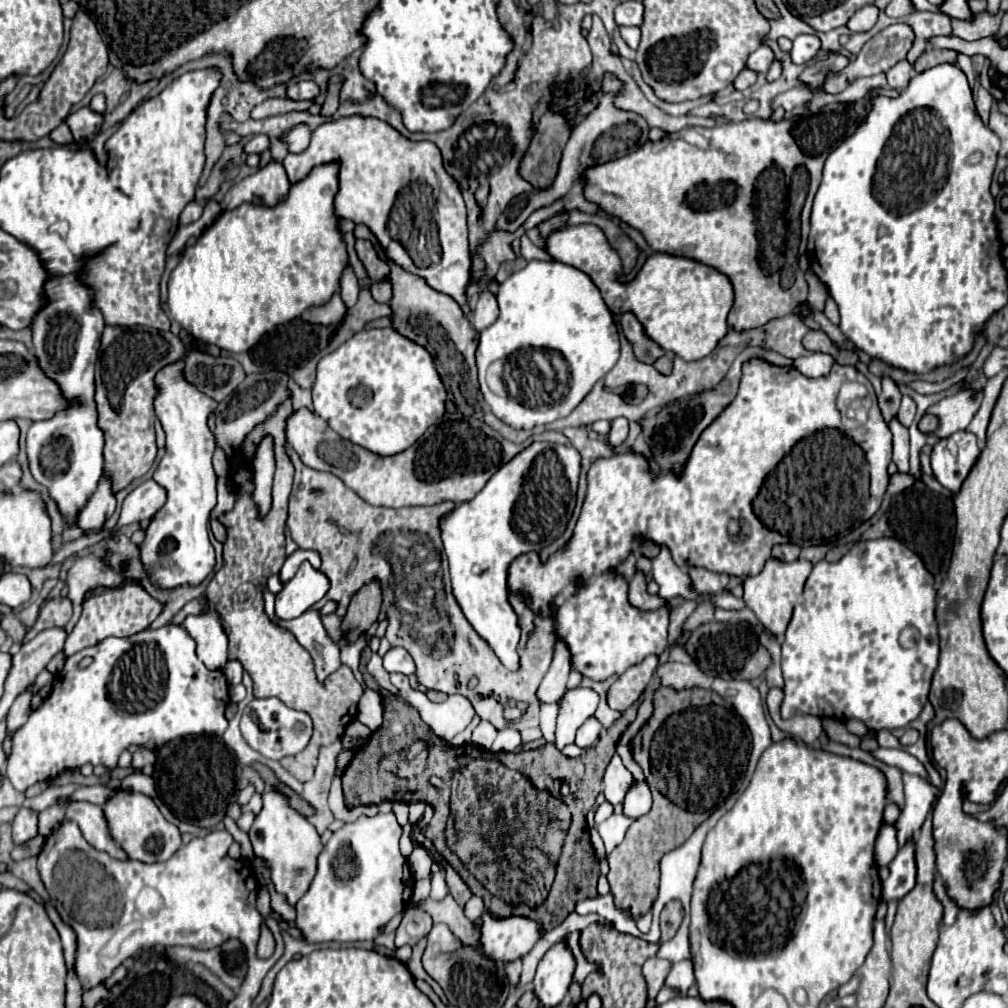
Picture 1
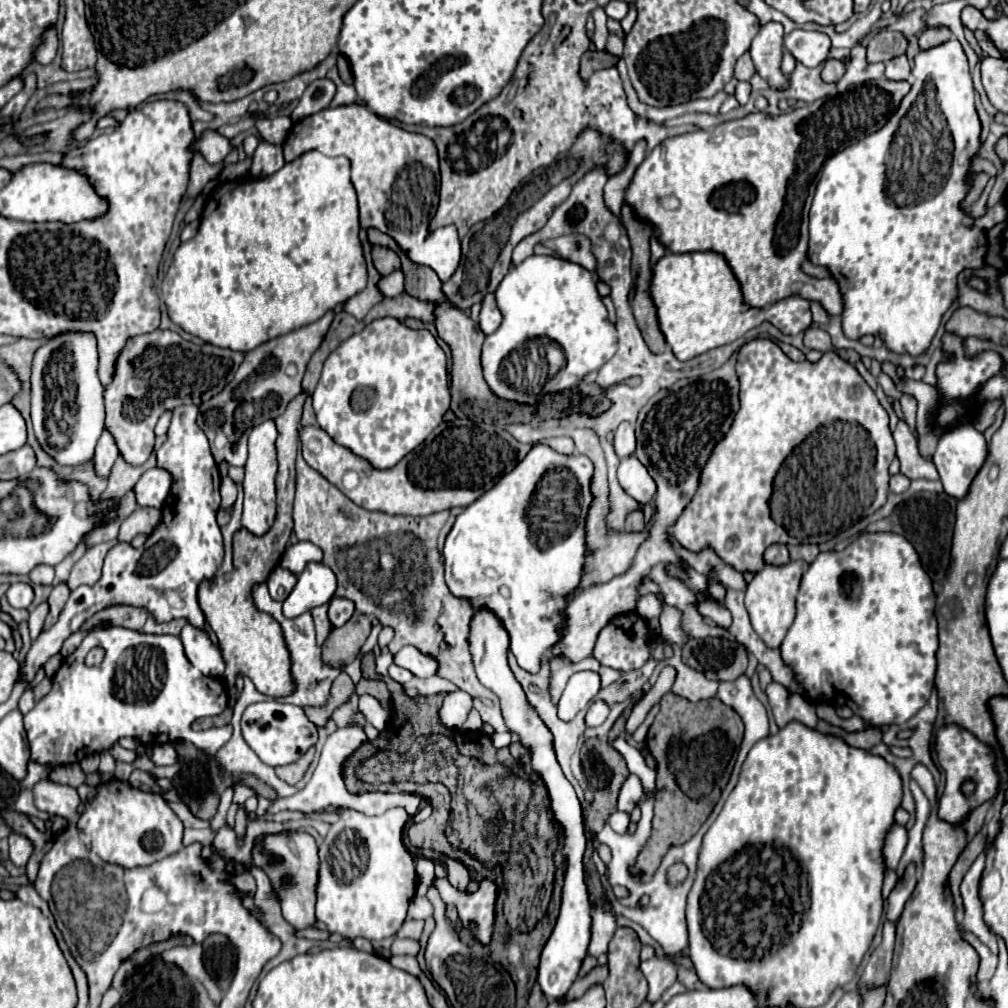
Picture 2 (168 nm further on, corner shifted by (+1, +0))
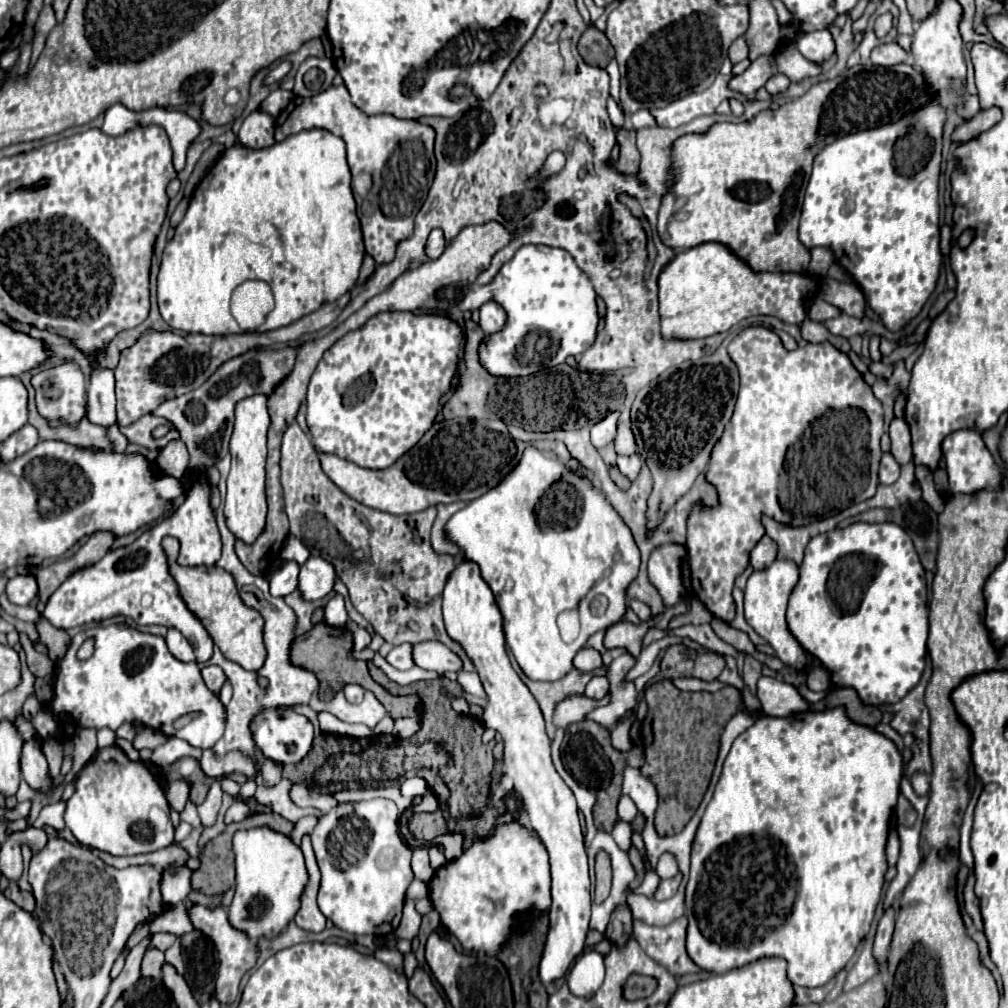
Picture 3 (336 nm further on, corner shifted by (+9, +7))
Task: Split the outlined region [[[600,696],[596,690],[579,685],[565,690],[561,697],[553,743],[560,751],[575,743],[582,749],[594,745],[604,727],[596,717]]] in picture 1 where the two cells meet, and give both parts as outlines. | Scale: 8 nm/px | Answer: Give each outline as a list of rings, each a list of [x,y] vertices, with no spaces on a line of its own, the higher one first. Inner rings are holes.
[[[579,685],[565,690],[561,697],[553,743],[560,751],[576,739],[577,729],[587,718],[596,715],[600,696],[596,690]]]
[[[593,715],[587,718],[587,720],[583,722],[583,725],[577,729],[574,743],[582,749],[588,749],[598,741],[602,731],[604,731],[602,722],[599,721],[596,715]]]

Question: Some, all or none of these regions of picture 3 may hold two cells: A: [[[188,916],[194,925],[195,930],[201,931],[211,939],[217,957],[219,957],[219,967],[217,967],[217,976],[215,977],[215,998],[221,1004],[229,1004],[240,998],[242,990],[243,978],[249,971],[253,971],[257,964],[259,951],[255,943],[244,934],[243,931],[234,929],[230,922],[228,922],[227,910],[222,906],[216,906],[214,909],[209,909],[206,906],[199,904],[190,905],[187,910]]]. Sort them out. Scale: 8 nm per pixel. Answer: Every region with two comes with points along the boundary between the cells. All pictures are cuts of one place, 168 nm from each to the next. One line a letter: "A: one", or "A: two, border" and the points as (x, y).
A: one

